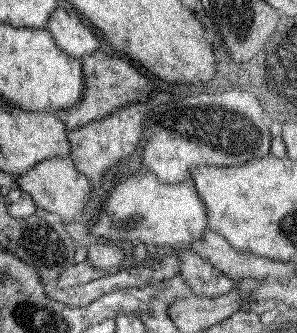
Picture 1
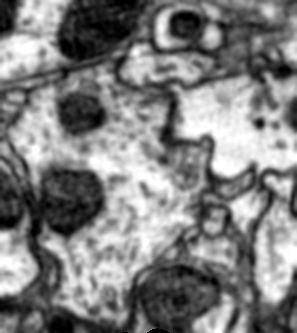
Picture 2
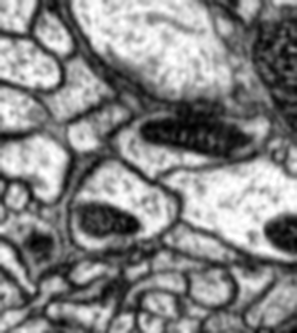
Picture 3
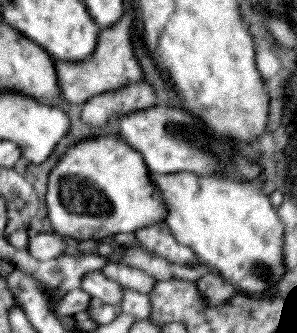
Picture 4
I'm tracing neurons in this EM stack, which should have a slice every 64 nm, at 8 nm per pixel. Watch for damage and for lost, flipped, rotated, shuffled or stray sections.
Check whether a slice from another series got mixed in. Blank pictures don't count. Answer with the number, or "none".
2

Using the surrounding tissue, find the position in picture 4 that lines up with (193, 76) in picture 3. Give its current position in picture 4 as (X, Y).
(217, 93)

